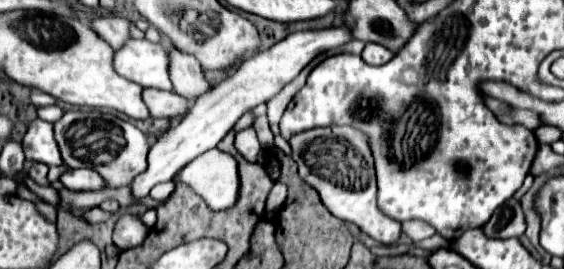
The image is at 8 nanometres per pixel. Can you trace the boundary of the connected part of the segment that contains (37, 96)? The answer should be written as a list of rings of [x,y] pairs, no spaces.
[[[36,88],[32,90],[30,100],[32,100],[36,106],[52,106],[52,104],[56,104],[56,102],[58,102],[54,96],[50,96],[50,94],[42,92],[42,90],[36,90]]]

